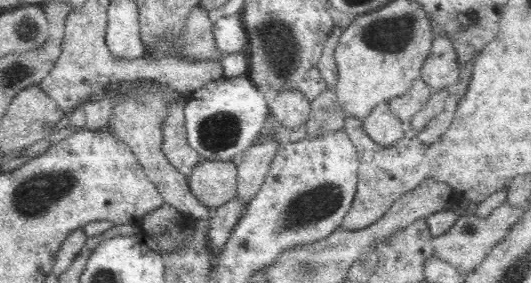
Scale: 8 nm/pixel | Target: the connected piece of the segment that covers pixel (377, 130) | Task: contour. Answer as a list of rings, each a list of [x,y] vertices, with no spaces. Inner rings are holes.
[[[388,102],[375,106],[362,121],[365,132],[379,145],[394,145],[405,134],[405,126],[395,118]]]

